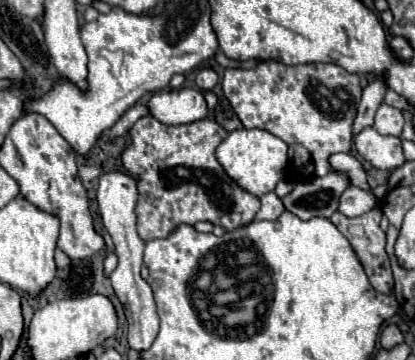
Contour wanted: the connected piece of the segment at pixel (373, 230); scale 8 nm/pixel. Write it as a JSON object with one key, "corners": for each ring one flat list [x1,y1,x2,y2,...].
{"corners":[[374,208,358,218,348,218,342,212,334,212,330,220,352,244,374,290,382,294,392,294,394,280,390,260,384,250,386,234,380,228,380,216,382,216,380,210]]}

